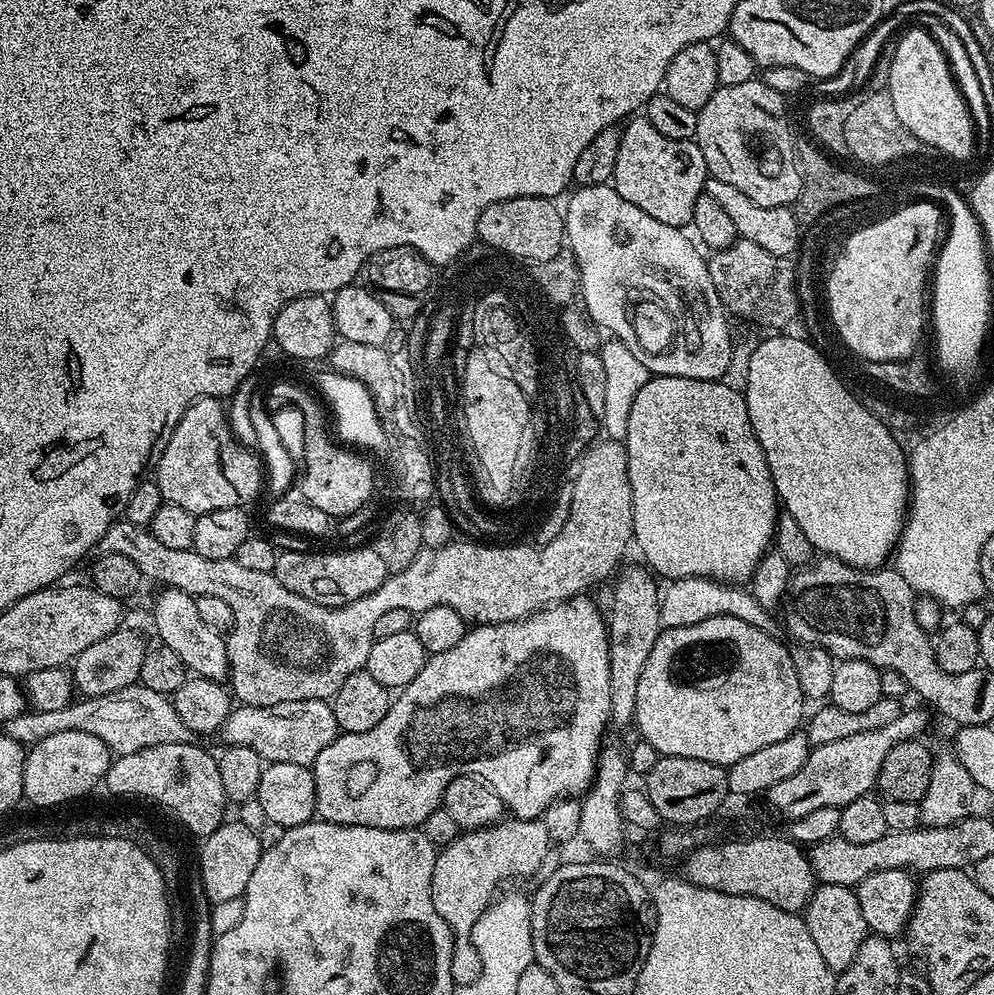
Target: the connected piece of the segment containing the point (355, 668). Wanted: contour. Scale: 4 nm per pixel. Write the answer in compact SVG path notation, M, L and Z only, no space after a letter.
M123 518L109 526L98 548L101 553L122 554L131 558L145 581L157 580L160 586L177 588L195 597L214 594L214 598L222 598L222 602L230 605L230 610L234 610L234 626L226 636L230 691L240 704L250 706L278 706L278 702L303 700L331 701L338 694L338 686L342 686L350 674L361 671L367 665L374 639L372 631L378 623L378 617L406 606L406 578L402 578L401 572L389 574L378 590L354 602L327 608L318 602L310 602L310 598L302 598L302 594L286 590L275 574L257 574L255 570L238 566L234 558L202 558L202 554L193 552L191 548L170 550L170 546L162 546L162 542L158 542L158 538L154 538L148 528L134 526L134 522Z

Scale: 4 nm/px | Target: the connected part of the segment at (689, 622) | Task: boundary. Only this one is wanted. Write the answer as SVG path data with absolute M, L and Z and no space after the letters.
M704 576L669 581L660 598L661 622L664 628L681 628L697 625L706 618L728 616L742 618L750 626L758 626L766 633L774 634L778 622L771 617L771 611L761 606L749 589L743 585L725 584L724 581L706 579Z

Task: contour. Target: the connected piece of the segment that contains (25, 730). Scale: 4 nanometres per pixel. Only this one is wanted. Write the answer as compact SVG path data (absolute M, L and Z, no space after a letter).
M142 683L131 684L114 694L102 694L91 698L76 698L62 710L26 710L18 718L10 718L7 727L19 744L31 746L50 738L50 734L62 734L62 730L82 730L102 738L108 751L116 756L134 754L150 746L186 744L193 739L193 732L178 718L171 699L158 690L150 690Z

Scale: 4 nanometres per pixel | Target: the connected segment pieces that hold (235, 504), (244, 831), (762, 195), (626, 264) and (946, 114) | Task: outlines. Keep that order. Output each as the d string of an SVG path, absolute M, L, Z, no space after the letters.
M199 396L193 400L192 405L182 414L178 426L174 426L168 441L159 449L155 464L154 479L162 490L164 501L197 514L227 508L244 508L259 494L260 484L262 488L261 457L251 447L241 444L236 439L232 426L228 423L225 405L214 396Z
M236 818L220 824L218 830L214 830L214 834L203 837L198 883L204 887L206 898L213 905L228 904L231 900L239 901L243 897L250 877L254 875L260 861L262 851L260 837L262 836L259 831L240 823Z
M760 78L738 86L721 84L696 113L695 142L706 158L709 176L742 190L758 206L787 208L800 196L803 174L780 118L780 98L769 89Z
M611 183L586 186L581 189L580 195L582 195L584 208L588 211L588 236L575 237L573 243L576 246L600 248L602 256L604 256L604 260L602 260L604 264L598 264L598 268L602 268L602 274L600 272L596 274L596 276L602 276L596 282L598 290L596 288L588 288L590 292L584 290L587 292L588 304L593 304L592 312L595 313L598 321L604 321L604 324L609 328L620 332L620 341L626 346L630 346L634 358L638 358L638 362L642 362L642 366L646 366L646 370L652 376L677 376L678 378L694 378L695 380L720 380L727 377L724 375L727 374L728 367L732 364L732 332L728 329L730 316L724 303L718 298L718 294L714 290L714 282L710 282L708 262L703 255L700 257L701 249L691 239L688 241L683 236L685 233L681 229L666 226L666 222L658 222L658 218L650 218L650 214L646 214L646 210L638 210L638 206L634 206L634 202L626 202L626 198L622 198Z
M913 26L901 40L899 38L895 41L895 48L891 50L890 57L892 59L889 59L886 64L890 68L886 91L890 94L892 112L898 118L898 122L902 122L902 126L906 126L906 130L914 134L914 138L934 146L941 157L949 156L947 159L952 162L971 161L972 143L975 142L978 132L972 123L968 103L960 93L960 88L948 65L948 59L942 54L938 42L934 42L932 35L923 28Z

